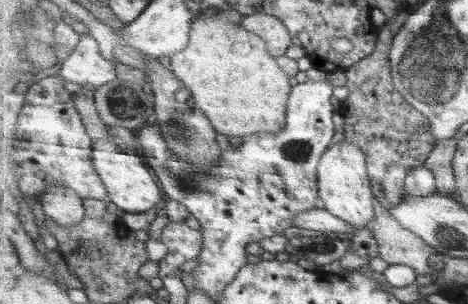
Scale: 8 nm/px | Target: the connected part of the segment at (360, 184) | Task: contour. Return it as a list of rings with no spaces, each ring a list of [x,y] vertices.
[[[349,140],[331,144],[330,149],[322,156],[319,175],[320,197],[330,213],[359,229],[367,227],[376,217],[376,194],[368,173],[368,156],[358,144]]]

